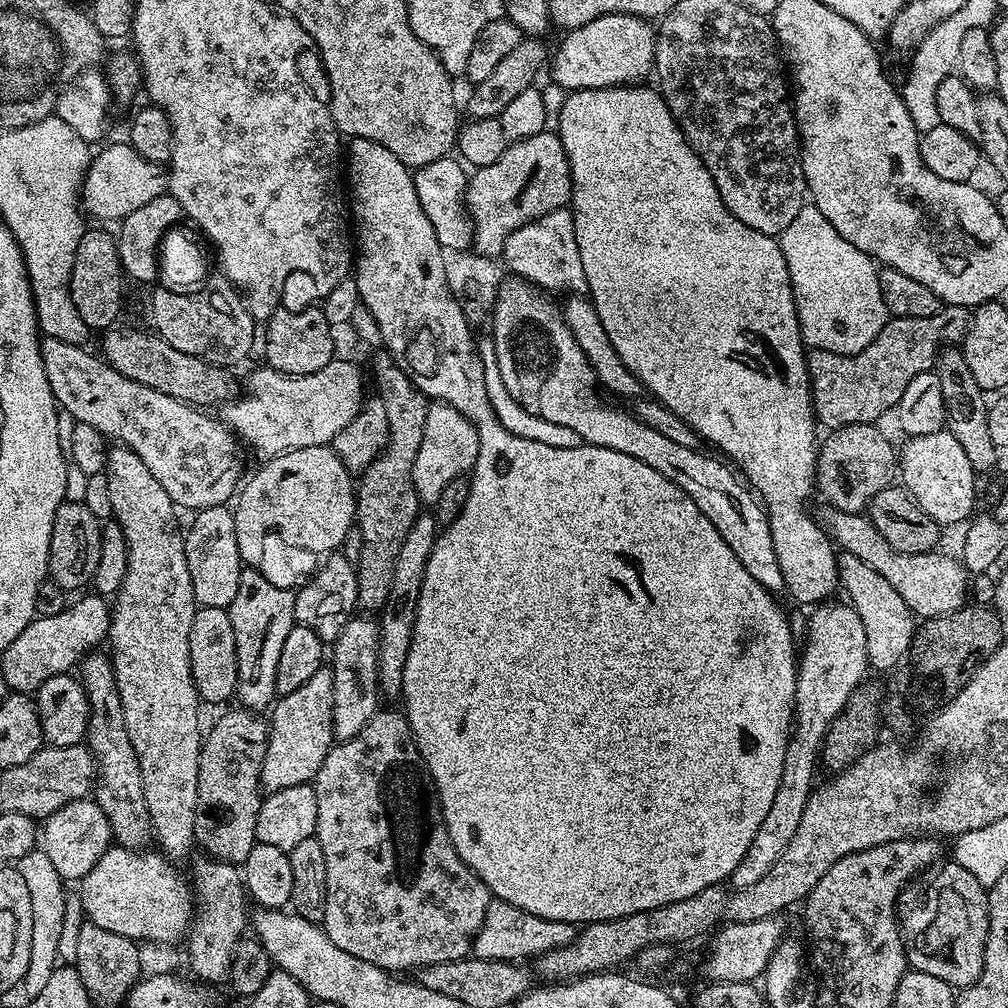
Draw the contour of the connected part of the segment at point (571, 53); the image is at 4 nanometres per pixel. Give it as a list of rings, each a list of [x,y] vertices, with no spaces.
[[[610,14],[609,16],[603,16],[602,18],[594,18],[594,22],[586,22],[586,26],[578,26],[571,29],[567,33],[568,36],[560,45],[557,46],[556,52],[551,53],[550,56],[550,68],[552,64],[552,76],[550,76],[551,83],[556,84],[559,88],[565,90],[579,90],[582,88],[614,88],[622,84],[631,84],[633,86],[639,85],[647,76],[651,77],[654,72],[654,65],[656,63],[656,28],[653,27],[649,21],[645,20],[642,16],[631,16],[630,14]]]

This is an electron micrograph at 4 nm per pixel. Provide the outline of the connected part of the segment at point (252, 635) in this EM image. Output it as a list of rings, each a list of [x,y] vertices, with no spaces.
[[[245,567],[240,574],[238,594],[234,594],[234,602],[230,602],[230,626],[234,626],[234,642],[238,660],[238,682],[235,699],[245,709],[267,709],[277,699],[274,674],[278,670],[278,654],[282,654],[282,642],[286,642],[286,634],[290,634],[295,621],[295,591],[282,586],[274,586],[274,582],[266,582],[260,572]]]

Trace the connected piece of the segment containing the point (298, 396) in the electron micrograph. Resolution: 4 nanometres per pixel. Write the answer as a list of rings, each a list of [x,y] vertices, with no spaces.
[[[334,358],[322,370],[305,376],[287,376],[261,366],[249,374],[242,394],[223,405],[218,416],[241,445],[257,456],[257,461],[267,462],[293,448],[331,445],[338,430],[358,415],[365,399],[364,380],[348,360]]]

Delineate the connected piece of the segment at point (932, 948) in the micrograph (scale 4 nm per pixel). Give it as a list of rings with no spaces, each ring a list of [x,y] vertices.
[[[955,862],[943,864],[931,873],[928,897],[905,916],[903,913],[904,951],[915,971],[934,974],[934,978],[942,978],[953,990],[959,990],[973,984],[982,974],[988,937],[988,894],[970,870]]]

